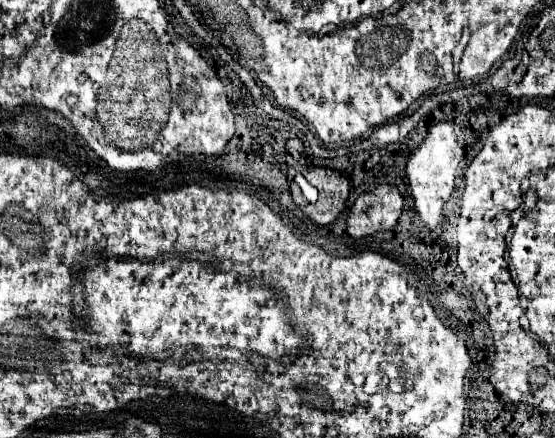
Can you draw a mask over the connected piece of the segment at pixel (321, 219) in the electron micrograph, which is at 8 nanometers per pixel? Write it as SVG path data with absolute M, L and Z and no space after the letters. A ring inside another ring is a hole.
M288 139L288 181L290 181L290 193L292 193L292 199L296 205L300 205L300 209L304 211L304 215L314 221L316 225L332 225L344 211L346 211L346 201L348 201L348 191L350 191L350 183L344 175L340 175L338 171L330 169L330 167L316 167L316 165L310 165L308 161L300 161L300 153L304 151L304 145L300 139ZM302 173L320 193L318 197L318 203L316 205L308 205L308 201L304 199L300 187L294 183L294 175Z

